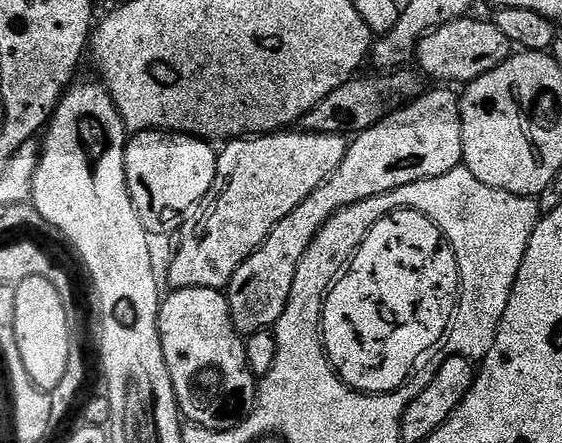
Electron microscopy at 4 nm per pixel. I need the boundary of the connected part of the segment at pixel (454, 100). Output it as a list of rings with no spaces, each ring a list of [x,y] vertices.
[[[427,89],[401,110],[391,110],[375,126],[357,135],[347,145],[340,168],[336,168],[304,204],[288,212],[288,216],[272,228],[264,244],[240,264],[225,291],[232,324],[239,334],[249,336],[270,330],[280,320],[292,292],[292,280],[296,280],[296,268],[300,268],[308,244],[312,244],[320,228],[324,228],[336,212],[360,204],[360,200],[404,188],[404,184],[444,176],[444,172],[452,172],[452,168],[462,165],[462,103],[459,95],[450,91],[453,89],[434,89],[438,90]]]

